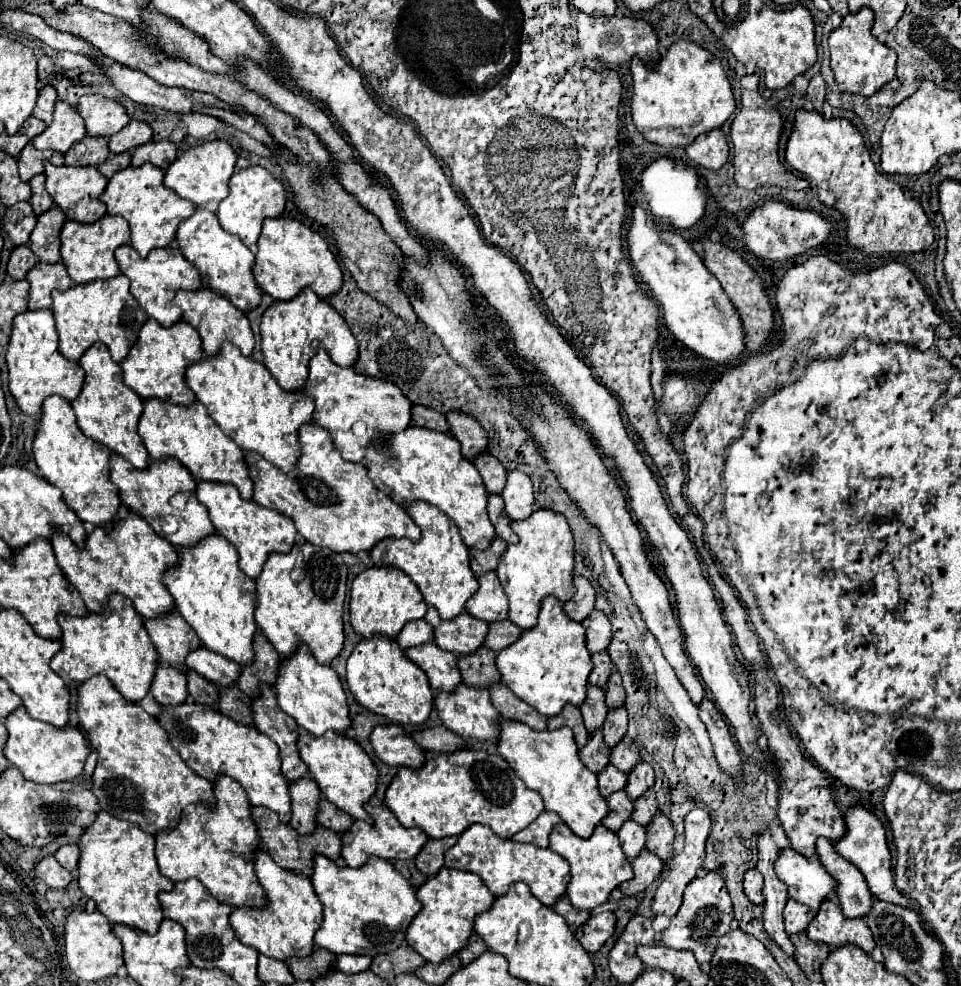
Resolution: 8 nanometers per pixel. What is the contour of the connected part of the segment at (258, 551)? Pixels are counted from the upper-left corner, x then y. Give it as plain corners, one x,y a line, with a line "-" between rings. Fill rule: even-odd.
198,482
196,496
208,508
216,532
222,534
238,550
238,566
250,578
256,578
262,572
262,566
270,552
290,552
296,542
296,528
288,516
262,508
254,500
244,500
232,484

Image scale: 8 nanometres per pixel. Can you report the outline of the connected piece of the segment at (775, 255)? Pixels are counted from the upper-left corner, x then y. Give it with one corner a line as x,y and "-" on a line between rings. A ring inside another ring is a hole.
766,200
760,208
748,214
748,218
742,224
742,230
744,244
752,254
756,254
760,260
782,262
822,244
832,234
832,224
816,212
798,210
780,200

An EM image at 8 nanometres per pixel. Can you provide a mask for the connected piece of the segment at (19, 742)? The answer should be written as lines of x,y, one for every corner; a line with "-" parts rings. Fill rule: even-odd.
18,706
14,712
10,712
10,716
6,716
4,720
4,726
8,730
4,756
12,766
22,770
26,780
32,780
38,784
54,784
54,782
72,780
82,774
84,762
90,750
88,750
86,738
78,728
72,728
72,726
56,728
48,722
32,720
24,706

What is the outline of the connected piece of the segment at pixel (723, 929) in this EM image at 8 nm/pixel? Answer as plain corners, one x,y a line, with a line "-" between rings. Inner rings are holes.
700,870
698,876
684,890
682,906
676,912
676,916
670,920
670,926
662,932
662,942
670,948
682,948
682,950
694,952
698,964
710,962
716,950
718,938
730,930
732,918
734,918
734,912
732,912
730,896
726,892
724,878
716,870
710,870
710,872

